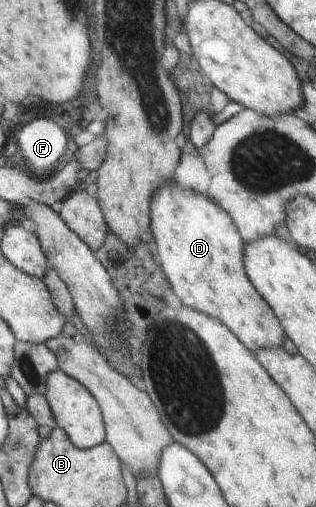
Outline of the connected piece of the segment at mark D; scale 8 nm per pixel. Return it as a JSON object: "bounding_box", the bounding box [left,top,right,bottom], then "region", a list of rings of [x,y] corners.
{"bounding_box":[150,180,284,355],"region":[[[174,180],[162,185],[152,200],[150,228],[150,236],[153,238],[162,270],[165,270],[166,276],[170,278],[170,288],[180,298],[182,305],[214,315],[220,322],[225,323],[254,355],[262,349],[282,348],[284,328],[274,314],[273,307],[250,282],[244,268],[246,249],[242,250],[244,242],[237,223],[206,191],[185,189]]]}

